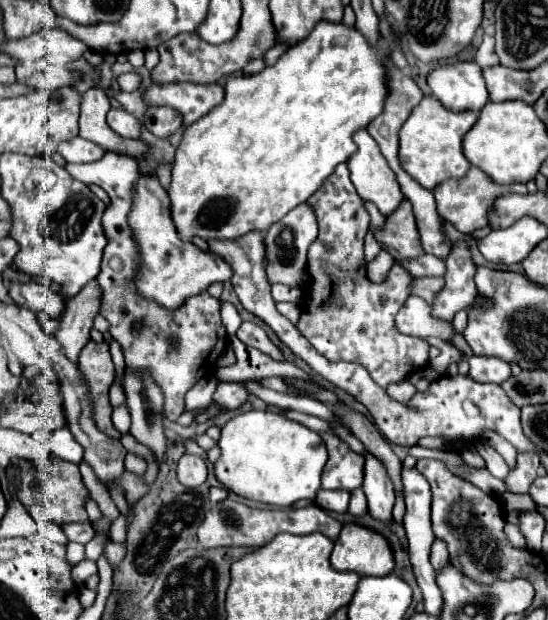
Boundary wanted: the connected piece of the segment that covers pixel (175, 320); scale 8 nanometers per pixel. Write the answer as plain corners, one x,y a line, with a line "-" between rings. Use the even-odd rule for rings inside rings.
107,151
99,161
85,165
67,163
59,153
49,153
45,157
65,167
73,179
83,181
87,185
97,183
109,195
111,203
103,215
103,227
109,245
103,251
101,273
97,275
97,281
103,289
101,315
111,323
111,335
115,341
119,341
127,367
131,367
137,373
147,369
151,379
161,387
165,395
163,415
169,421
177,421
177,417
185,411
185,393
201,377
213,373
217,357
227,347
227,333
219,317
219,303
215,297
203,291
199,295
189,297
181,307
169,311
159,303
149,301
137,293
141,249
137,247
133,231
127,223
129,207
133,205
133,187
139,179
139,163
135,159
113,151
-
135,323
141,323
141,327
135,329

